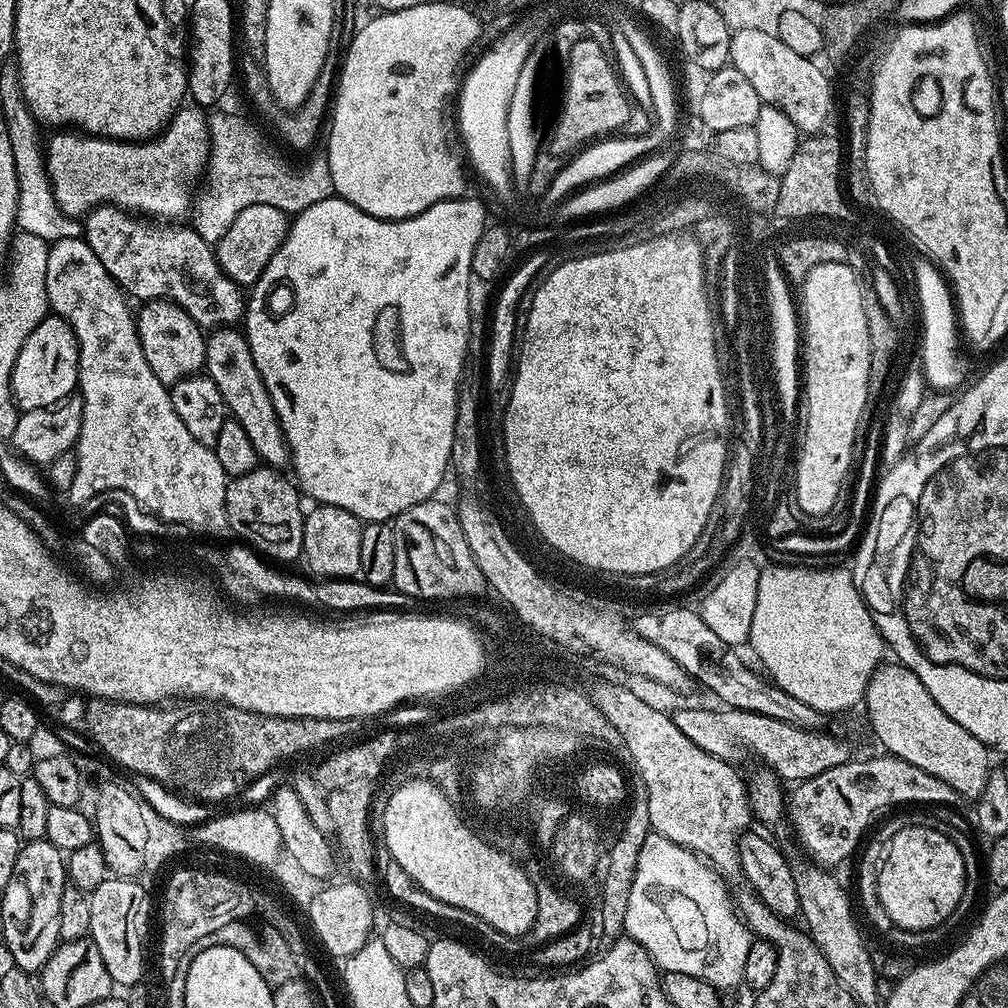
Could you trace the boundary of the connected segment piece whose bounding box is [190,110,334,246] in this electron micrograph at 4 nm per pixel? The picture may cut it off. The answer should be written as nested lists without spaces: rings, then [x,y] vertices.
[[[213,111],[208,116],[208,136],[212,140],[208,166],[194,200],[190,224],[210,245],[215,246],[219,242],[246,206],[262,203],[287,214],[295,214],[334,194],[327,159],[312,160],[309,164],[291,164],[268,145],[267,138],[250,121],[243,120],[235,111]]]

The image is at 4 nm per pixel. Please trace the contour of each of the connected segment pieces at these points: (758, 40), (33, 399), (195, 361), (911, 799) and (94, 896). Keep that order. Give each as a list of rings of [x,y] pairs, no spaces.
[[[742,27],[731,33],[728,59],[731,67],[742,70],[750,86],[758,90],[760,101],[782,110],[801,133],[816,134],[823,129],[820,127],[832,112],[832,84],[813,57],[790,50],[774,33]]]
[[[55,314],[44,317],[30,338],[22,342],[12,371],[12,399],[20,412],[42,410],[42,406],[54,406],[54,402],[66,400],[77,391],[80,383],[80,343],[68,321]]]
[[[150,300],[141,308],[144,309],[136,316],[136,329],[146,362],[150,362],[150,370],[154,370],[160,381],[169,386],[187,376],[197,375],[203,369],[206,358],[205,329],[194,322],[186,310],[168,300]]]
[[[879,754],[880,756],[872,756],[869,760],[856,760],[856,758],[849,759],[847,763],[842,765],[834,766],[833,769],[826,770],[822,774],[818,774],[817,777],[812,777],[809,780],[799,781],[795,785],[796,788],[791,789],[790,799],[786,804],[786,812],[790,817],[792,816],[792,828],[796,831],[796,840],[801,844],[802,847],[805,848],[806,851],[812,855],[811,863],[816,866],[832,866],[828,864],[840,864],[844,859],[847,858],[848,855],[851,854],[852,851],[855,853],[857,849],[861,847],[862,839],[860,840],[860,835],[863,834],[864,831],[867,830],[868,827],[872,824],[872,819],[875,818],[879,812],[884,812],[887,808],[892,808],[895,804],[920,804],[916,806],[928,806],[924,804],[952,804],[954,802],[957,803],[958,797],[953,788],[950,786],[946,786],[946,782],[942,782],[942,778],[934,778],[934,774],[926,774],[926,770],[918,770],[918,766],[910,766],[910,762],[906,762],[905,760],[899,760],[897,756],[890,756],[887,754]]]
[[[107,878],[90,892],[90,930],[88,936],[98,946],[102,962],[110,974],[113,985],[131,989],[141,983],[144,976],[144,939],[148,936],[148,915],[152,904],[148,892],[136,878]]]

